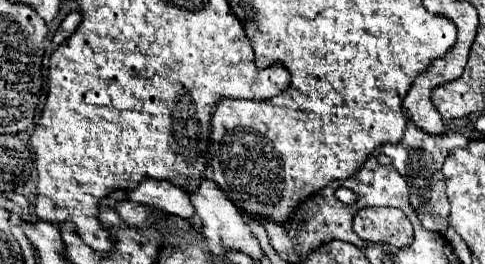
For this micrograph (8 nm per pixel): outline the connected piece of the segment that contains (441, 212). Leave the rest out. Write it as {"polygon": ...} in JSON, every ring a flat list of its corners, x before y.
{"polygon":[[406,127,406,133,398,145,384,145,382,151,392,159,396,171,408,181,410,189,410,205,416,211,424,229,432,233,444,235,448,229,450,203,446,199,446,183,442,175,442,165,448,153,456,147,466,147,468,139,462,133,448,131,444,139,432,139,432,135,424,135,424,131,416,131,416,127]]}

